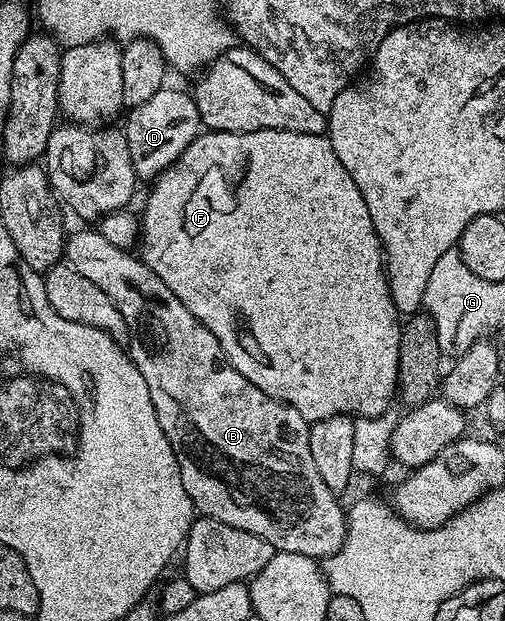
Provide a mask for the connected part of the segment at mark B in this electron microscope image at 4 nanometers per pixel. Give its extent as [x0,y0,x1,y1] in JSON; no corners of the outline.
[65,228,347,560]

